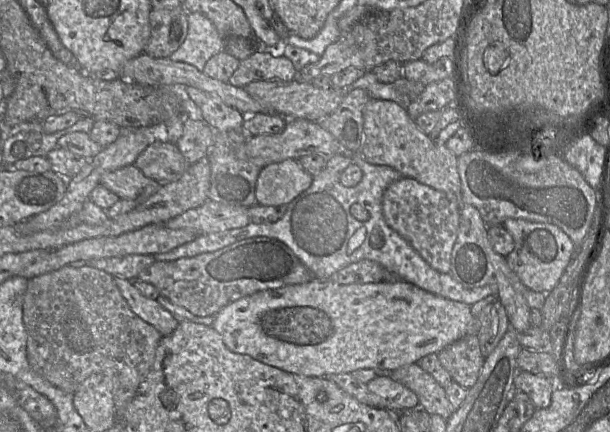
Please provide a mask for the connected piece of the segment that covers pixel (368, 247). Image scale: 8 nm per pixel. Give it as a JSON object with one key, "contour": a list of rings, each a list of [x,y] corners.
{"contour":[[[350,151],[339,152],[351,158],[362,170],[361,181],[353,187],[345,187],[340,182],[340,175],[324,167],[313,176],[311,186],[287,205],[285,215],[274,223],[250,223],[245,227],[231,229],[223,232],[198,235],[194,240],[187,242],[167,253],[154,254],[156,261],[174,261],[181,258],[190,258],[197,255],[218,251],[238,241],[253,237],[270,237],[285,243],[299,260],[311,271],[314,280],[327,280],[340,269],[361,260],[371,260],[379,263],[397,279],[401,279],[418,286],[441,297],[463,302],[469,306],[486,298],[498,296],[496,285],[490,284],[476,288],[466,288],[457,282],[450,273],[441,273],[433,269],[421,255],[395,230],[388,226],[383,215],[382,199],[387,187],[401,179],[402,174],[387,165],[368,163],[360,154]]]}

